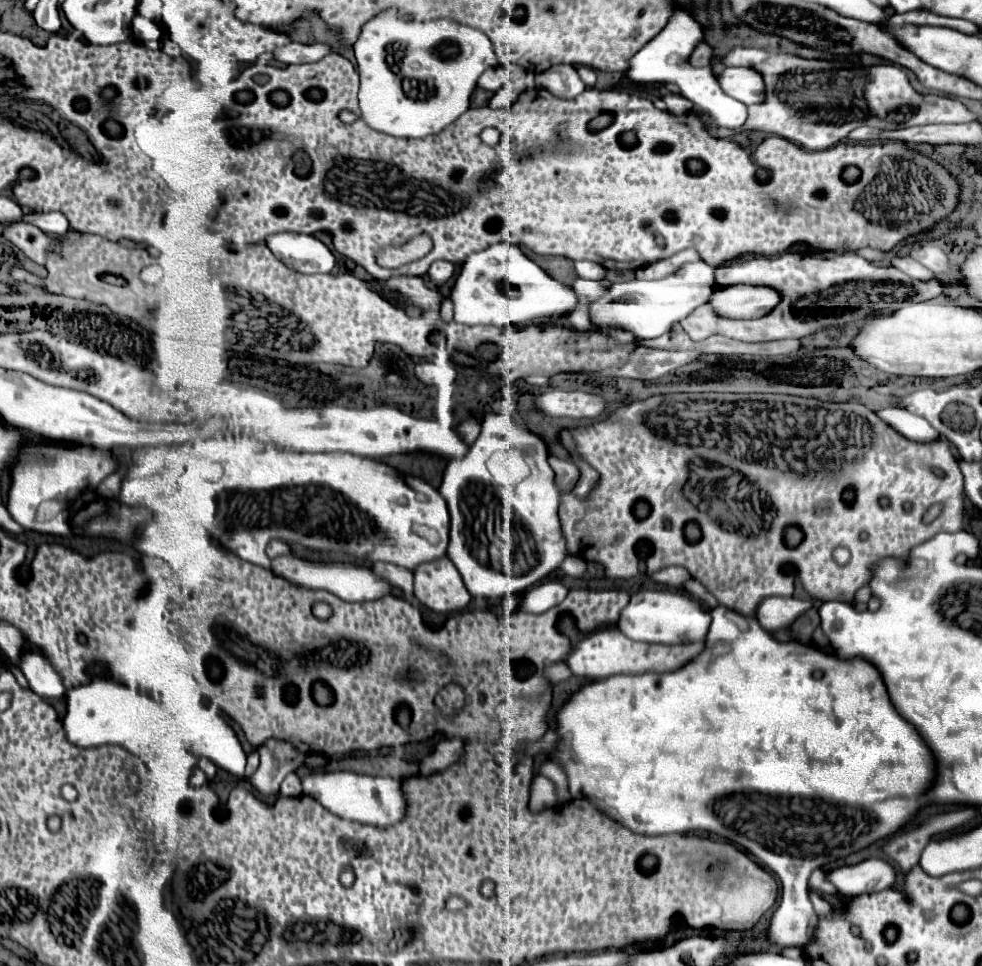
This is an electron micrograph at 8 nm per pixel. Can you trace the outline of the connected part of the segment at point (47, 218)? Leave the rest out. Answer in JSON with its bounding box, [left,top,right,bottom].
[33,213,69,235]

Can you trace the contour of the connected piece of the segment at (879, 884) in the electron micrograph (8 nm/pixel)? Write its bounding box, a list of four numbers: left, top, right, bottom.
[827,859,895,895]

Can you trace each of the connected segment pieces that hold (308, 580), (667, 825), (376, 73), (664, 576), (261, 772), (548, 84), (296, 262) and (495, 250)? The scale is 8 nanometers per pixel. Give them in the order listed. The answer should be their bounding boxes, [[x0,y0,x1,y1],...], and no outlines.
[[271,555,391,601],[553,605,937,947],[353,11,499,137],[651,565,691,587],[247,739,299,795],[535,65,585,99],[267,233,335,273],[451,243,577,325]]

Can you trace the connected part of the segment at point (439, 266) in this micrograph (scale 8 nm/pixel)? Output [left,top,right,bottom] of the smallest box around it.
[427,261,455,287]

